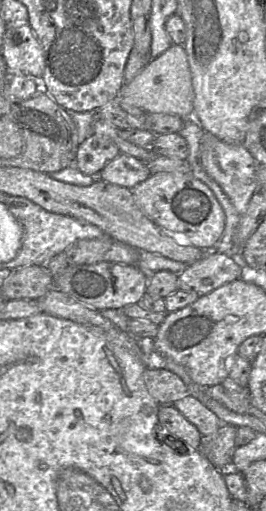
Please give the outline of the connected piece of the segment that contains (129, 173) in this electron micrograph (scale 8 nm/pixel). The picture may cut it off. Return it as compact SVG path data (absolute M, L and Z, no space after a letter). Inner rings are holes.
M121 153L109 162L98 176L102 181L132 189L148 179L150 174L146 162Z

